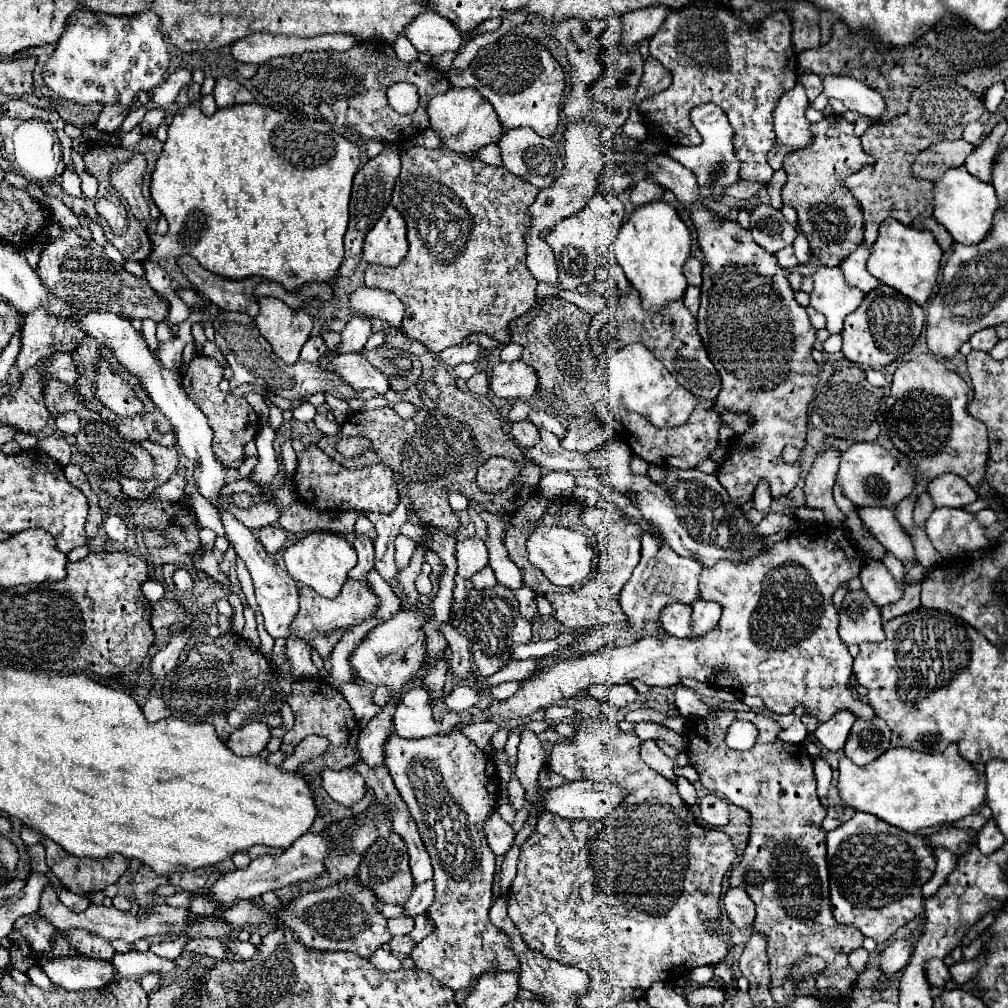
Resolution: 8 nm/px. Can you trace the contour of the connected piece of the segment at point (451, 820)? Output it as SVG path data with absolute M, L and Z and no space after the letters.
M461 733L433 735L425 739L401 739L393 735L385 745L385 767L389 769L393 783L407 803L413 819L417 821L421 839L431 855L435 869L433 881L437 893L433 905L427 911L427 915L435 923L435 931L427 935L421 943L417 943L411 959L421 971L431 973L437 981L453 991L469 989L473 981L485 971L517 971L517 959L511 955L509 939L503 937L503 933L487 917L493 897L491 887L495 875L495 855L487 845L483 827L487 819L495 813L497 805L495 787L499 791L499 781L493 759L487 757L473 741L469 741Z

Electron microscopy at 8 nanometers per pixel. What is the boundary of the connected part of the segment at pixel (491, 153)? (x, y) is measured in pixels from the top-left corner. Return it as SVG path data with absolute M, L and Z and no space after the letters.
M487 145L485 149L481 149L481 153L477 153L477 157L487 165L493 165L493 167L501 165L501 153L497 145Z

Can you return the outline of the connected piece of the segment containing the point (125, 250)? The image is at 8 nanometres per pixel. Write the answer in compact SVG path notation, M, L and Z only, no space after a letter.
M133 215L129 217L129 227L125 235L113 235L109 231L109 225L105 223L105 237L107 241L125 257L131 261L145 261L151 255L151 241L147 235L147 221L137 221Z

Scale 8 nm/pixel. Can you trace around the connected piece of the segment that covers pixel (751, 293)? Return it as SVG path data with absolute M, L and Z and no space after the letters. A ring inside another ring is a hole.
M667 153L657 157L647 157L647 169L651 177L665 189L673 191L677 201L691 213L691 221L697 231L697 245L701 247L705 261L703 261L703 285L701 285L701 307L697 313L697 331L701 335L701 341L711 355L713 365L717 367L721 375L721 393L717 397L717 407L723 407L733 413L751 413L753 415L753 427L741 435L741 439L735 439L733 451L723 461L721 471L717 473L717 479L721 479L721 485L727 489L729 497L737 501L737 505L749 503L753 499L753 491L761 479L769 481L773 499L787 495L793 491L793 487L799 481L799 463L783 463L779 461L779 455L785 445L793 445L797 449L803 449L805 433L807 433L807 411L809 403L815 397L815 387L819 381L819 367L815 359L811 357L813 343L817 341L817 331L813 329L809 315L805 307L801 307L795 297L793 289L787 281L789 271L781 269L777 265L777 257L771 253L765 253L751 237L749 229L743 229L737 221L729 221L727 217L719 217L713 211L709 211L697 189L697 177L683 167L681 163L667 157ZM741 235L743 241L735 241L733 237Z

